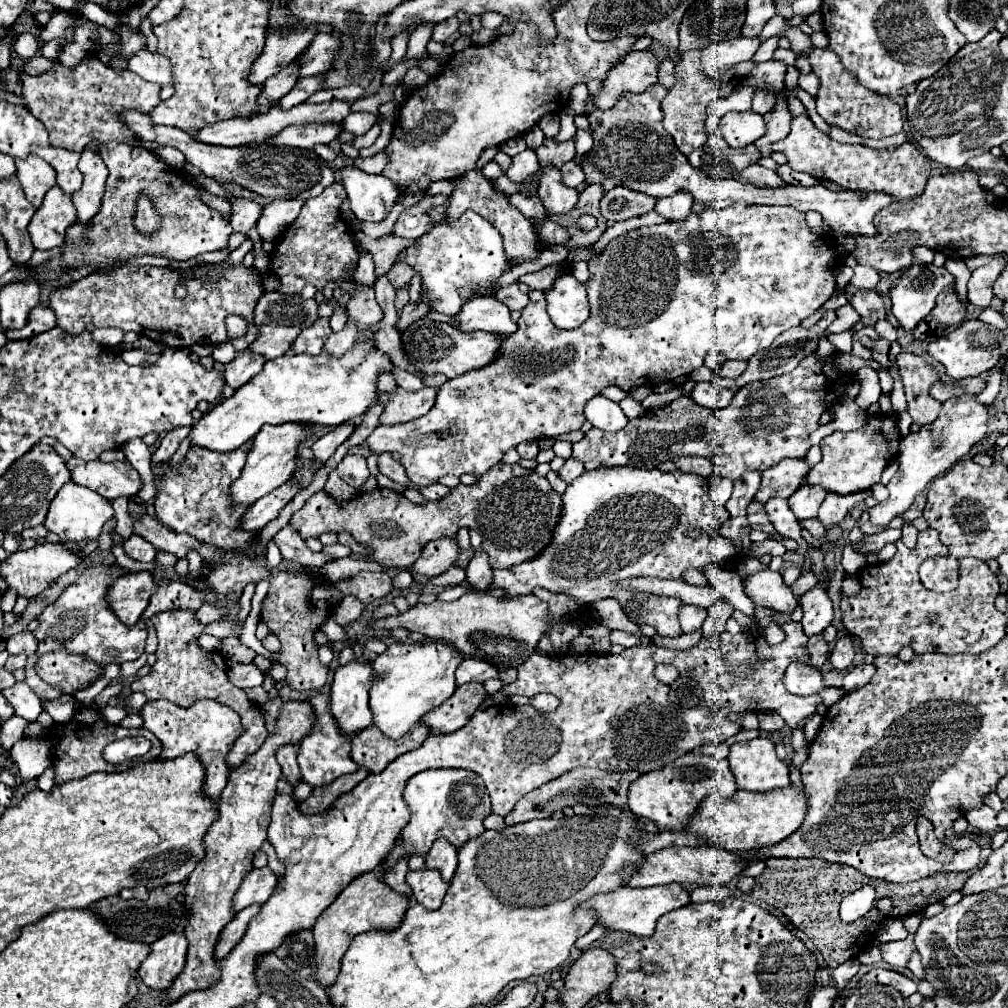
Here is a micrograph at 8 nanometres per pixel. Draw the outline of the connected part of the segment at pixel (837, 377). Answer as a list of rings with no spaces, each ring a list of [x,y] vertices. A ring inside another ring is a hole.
[[[811,353],[809,357],[801,359],[799,367],[787,375],[773,377],[769,381],[753,381],[739,389],[735,393],[733,403],[727,409],[713,411],[713,409],[703,409],[697,403],[693,403],[691,397],[681,397],[675,399],[673,403],[661,407],[661,409],[651,409],[643,417],[631,419],[625,429],[617,433],[607,433],[601,429],[591,429],[583,435],[581,441],[573,443],[573,457],[581,459],[585,463],[585,469],[597,469],[597,467],[643,467],[643,469],[653,469],[663,461],[673,459],[675,455],[701,455],[707,457],[717,473],[727,479],[737,479],[745,471],[765,471],[773,465],[777,465],[781,459],[787,457],[805,457],[811,443],[809,435],[819,427],[819,417],[841,397],[845,395],[845,385],[853,381],[851,375],[841,373],[835,363],[835,355],[831,357],[821,357],[817,353]]]

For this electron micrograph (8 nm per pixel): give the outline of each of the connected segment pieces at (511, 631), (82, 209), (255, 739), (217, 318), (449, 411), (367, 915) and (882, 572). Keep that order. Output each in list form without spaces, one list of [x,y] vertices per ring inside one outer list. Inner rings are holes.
[[[467,591],[455,601],[433,601],[427,605],[417,603],[407,613],[395,617],[385,617],[375,621],[373,627],[395,629],[405,627],[409,631],[419,631],[435,641],[449,641],[467,657],[477,657],[489,661],[499,671],[509,667],[519,667],[535,649],[541,637],[547,633],[551,621],[549,605],[535,595],[525,597],[495,597],[491,593]]]
[[[85,149],[81,153],[79,171],[83,173],[83,187],[81,187],[81,191],[73,193],[71,201],[77,209],[77,221],[87,223],[101,209],[101,199],[103,199],[105,181],[107,181],[107,169],[105,169],[101,157],[97,157],[95,149]]]
[[[163,611],[151,617],[157,639],[159,639],[159,649],[157,649],[157,663],[151,667],[151,673],[135,679],[129,687],[131,691],[141,691],[149,701],[151,699],[167,699],[173,701],[181,707],[191,707],[199,699],[213,699],[217,703],[223,703],[231,709],[235,709],[241,715],[241,723],[245,727],[243,735],[237,739],[235,747],[227,755],[227,763],[231,769],[239,767],[241,761],[245,761],[251,753],[255,753],[269,735],[265,729],[265,721],[261,715],[261,709],[257,709],[255,703],[251,703],[245,695],[243,689],[235,687],[229,677],[227,677],[227,663],[219,653],[207,653],[197,645],[199,635],[203,633],[205,625],[195,621],[193,611]]]
[[[243,263],[225,269],[225,275],[217,281],[211,281],[209,277],[185,279],[185,273],[177,269],[123,265],[119,269],[113,269],[113,273],[91,273],[71,287],[57,289],[51,295],[49,307],[57,315],[57,325],[69,335],[81,333],[87,325],[119,327],[123,331],[133,331],[141,337],[149,337],[151,341],[165,347],[189,349],[197,343],[225,343],[225,317],[235,313],[247,321],[253,321],[253,309],[261,295],[261,277],[253,267],[245,267]],[[177,285],[185,285],[185,299],[175,297]]]
[[[737,201],[737,203],[733,203],[733,205],[731,205],[731,207],[727,207],[727,209],[711,209],[711,207],[705,207],[705,209],[703,209],[703,211],[701,211],[701,213],[691,213],[691,215],[689,215],[689,217],[687,217],[687,219],[685,219],[685,221],[671,221],[671,223],[661,223],[661,225],[653,225],[653,227],[639,227],[639,229],[633,229],[633,231],[627,231],[627,233],[623,233],[623,235],[621,235],[621,237],[615,237],[615,239],[613,239],[613,241],[611,241],[611,243],[609,243],[609,245],[607,245],[607,247],[605,247],[605,249],[603,249],[603,253],[601,253],[601,255],[597,255],[597,257],[593,257],[593,259],[591,259],[591,261],[589,261],[589,279],[587,279],[587,283],[585,283],[585,287],[587,287],[587,297],[589,297],[589,303],[591,303],[591,317],[589,317],[589,319],[587,319],[587,321],[585,321],[585,323],[583,323],[583,325],[579,325],[579,327],[577,327],[577,329],[573,329],[573,331],[561,331],[561,329],[557,329],[557,327],[555,327],[555,325],[553,325],[553,323],[551,323],[551,321],[549,321],[549,315],[547,315],[547,309],[545,309],[545,297],[543,297],[543,291],[531,291],[531,293],[529,293],[529,303],[527,303],[527,307],[525,307],[525,309],[523,309],[523,311],[521,311],[521,317],[519,317],[519,329],[517,329],[517,331],[515,331],[515,333],[511,333],[511,335],[509,335],[509,337],[507,337],[507,339],[503,339],[503,341],[501,341],[501,353],[499,353],[499,355],[497,355],[497,357],[495,357],[495,361],[493,361],[493,363],[491,363],[491,365],[489,365],[489,367],[485,367],[485,369],[477,369],[477,371],[469,371],[469,373],[465,373],[465,375],[461,375],[461,377],[455,377],[455,379],[449,379],[449,381],[447,381],[447,383],[445,383],[445,385],[443,385],[443,387],[441,387],[441,389],[439,389],[439,391],[437,391],[437,399],[435,399],[435,405],[433,405],[433,409],[431,409],[431,411],[429,411],[429,413],[425,413],[425,417],[419,417],[419,419],[415,419],[415,421],[409,421],[409,423],[403,423],[403,425],[379,425],[379,427],[377,427],[377,429],[375,429],[375,431],[373,431],[373,433],[371,433],[371,435],[369,435],[369,437],[367,437],[367,439],[365,439],[365,443],[363,443],[363,447],[367,447],[367,449],[369,449],[369,451],[373,451],[373,453],[385,453],[385,451],[397,451],[397,453],[401,453],[401,458],[400,458],[400,463],[401,463],[401,465],[403,465],[403,467],[405,467],[405,471],[407,471],[407,475],[408,475],[408,477],[409,477],[409,479],[410,479],[410,481],[411,481],[411,482],[412,482],[412,483],[413,483],[413,485],[417,485],[417,487],[427,487],[427,485],[431,485],[431,483],[435,483],[435,481],[437,481],[437,479],[439,479],[439,477],[443,477],[443,475],[447,475],[447,473],[451,473],[451,475],[457,475],[457,477],[461,477],[461,475],[463,475],[463,473],[471,473],[471,475],[475,475],[475,477],[479,477],[479,475],[483,475],[483,473],[485,473],[485,471],[489,471],[489,469],[491,469],[491,467],[493,467],[493,465],[495,465],[495,463],[499,463],[499,461],[501,461],[501,457],[503,457],[503,453],[505,453],[505,451],[509,451],[509,449],[513,449],[513,447],[517,447],[517,445],[519,445],[519,443],[523,443],[523,441],[541,441],[541,439],[551,439],[551,437],[559,437],[559,435],[563,435],[563,433],[571,433],[571,431],[577,431],[577,429],[581,429],[581,425],[583,425],[583,421],[585,421],[585,415],[583,415],[583,407],[585,407],[585,403],[587,403],[587,401],[589,401],[589,399],[591,399],[591,397],[595,397],[595,395],[599,395],[599,393],[601,393],[601,389],[605,389],[605,387],[609,387],[609,385],[617,385],[617,387],[621,387],[621,389],[623,389],[623,391],[627,391],[627,393],[629,393],[629,391],[631,391],[631,389],[635,389],[635,387],[641,387],[641,385],[647,385],[647,387],[653,387],[653,385],[657,385],[657,383],[663,383],[663,381],[675,381],[675,379],[677,379],[677,377],[681,377],[681,375],[689,375],[689,373],[691,373],[691,371],[695,371],[695,369],[699,369],[699,367],[701,367],[701,365],[703,365],[703,363],[704,363],[704,365],[707,365],[707,359],[709,359],[709,357],[715,357],[715,359],[717,359],[717,357],[719,357],[719,359],[723,359],[723,357],[725,357],[725,361],[726,361],[726,360],[727,360],[727,359],[745,359],[745,361],[747,361],[747,359],[749,359],[749,357],[753,357],[753,353],[757,353],[757,351],[759,351],[759,349],[767,349],[767,347],[769,347],[769,345],[771,345],[771,343],[773,343],[773,341],[775,341],[775,337],[777,337],[777,335],[781,335],[781,333],[783,333],[783,331],[787,331],[787,329],[789,329],[789,327],[795,327],[795,325],[799,325],[799,323],[801,323],[801,321],[803,321],[803,319],[805,319],[805,317],[809,317],[809,315],[813,315],[813,313],[815,313],[815,311],[817,311],[817,309],[819,309],[819,307],[823,307],[823,305],[825,305],[825,301],[827,301],[827,299],[831,299],[831,295],[833,295],[833,293],[835,293],[835,289],[837,289],[837,285],[835,285],[835,269],[837,269],[837,265],[839,265],[839,259],[837,259],[837,253],[835,253],[835,245],[837,245],[837,241],[835,241],[835,237],[829,237],[829,235],[817,235],[817,233],[813,233],[813,231],[811,231],[811,229],[809,229],[809,227],[807,227],[807,221],[805,221],[805,213],[801,213],[801,211],[797,211],[797,209],[793,209],[793,207],[763,207],[763,205],[749,205],[749,203],[745,203],[745,201]],[[709,349],[719,349],[719,351],[725,351],[725,354],[723,354],[723,353],[718,353],[718,354],[713,354],[713,353],[710,353],[710,352],[709,352],[709,353],[707,353],[707,351],[709,351]]]
[[[375,871],[365,873],[365,875],[357,877],[355,881],[351,881],[337,895],[335,903],[317,919],[317,923],[313,927],[315,963],[317,963],[317,971],[313,973],[313,981],[317,981],[321,987],[333,985],[333,981],[337,981],[337,975],[339,975],[339,963],[341,963],[345,951],[349,949],[353,937],[359,933],[373,931],[373,929],[377,929],[377,931],[397,929],[401,925],[407,909],[409,909],[409,899],[391,891],[377,877]]]
[[[935,529],[919,531],[917,547],[909,549],[903,545],[903,541],[897,541],[897,553],[883,563],[867,565],[859,571],[861,581],[861,593],[855,597],[841,597],[841,615],[845,629],[861,639],[861,645],[871,655],[897,655],[903,647],[911,647],[917,655],[919,653],[973,653],[979,655],[993,645],[997,645],[1005,635],[1005,623],[1007,615],[999,613],[995,609],[995,597],[999,595],[999,581],[995,573],[987,567],[985,561],[977,561],[973,557],[963,557],[959,561],[959,587],[951,593],[933,593],[923,587],[919,581],[919,565],[933,555],[945,555],[945,545],[939,539],[939,533]]]

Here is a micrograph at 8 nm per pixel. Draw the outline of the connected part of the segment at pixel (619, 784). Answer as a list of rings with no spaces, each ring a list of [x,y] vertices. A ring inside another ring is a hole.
[[[577,767],[565,775],[561,775],[559,779],[549,781],[547,785],[541,785],[539,789],[527,793],[515,807],[511,813],[505,815],[505,825],[517,825],[517,823],[525,823],[531,819],[545,819],[551,817],[551,813],[555,809],[563,809],[563,807],[573,807],[575,803],[585,803],[585,805],[603,805],[603,803],[611,803],[611,805],[619,805],[625,807],[627,805],[627,791],[631,781],[635,781],[639,777],[637,771],[625,771],[625,773],[607,773],[601,769],[587,769],[587,767]]]

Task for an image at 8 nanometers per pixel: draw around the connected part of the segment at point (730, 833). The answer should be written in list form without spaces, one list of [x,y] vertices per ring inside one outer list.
[[[773,789],[769,793],[749,793],[737,791],[731,799],[721,799],[719,795],[707,795],[701,803],[699,813],[689,821],[687,833],[707,837],[709,843],[733,851],[741,857],[749,857],[757,847],[773,845],[789,837],[803,823],[807,813],[805,789]]]

